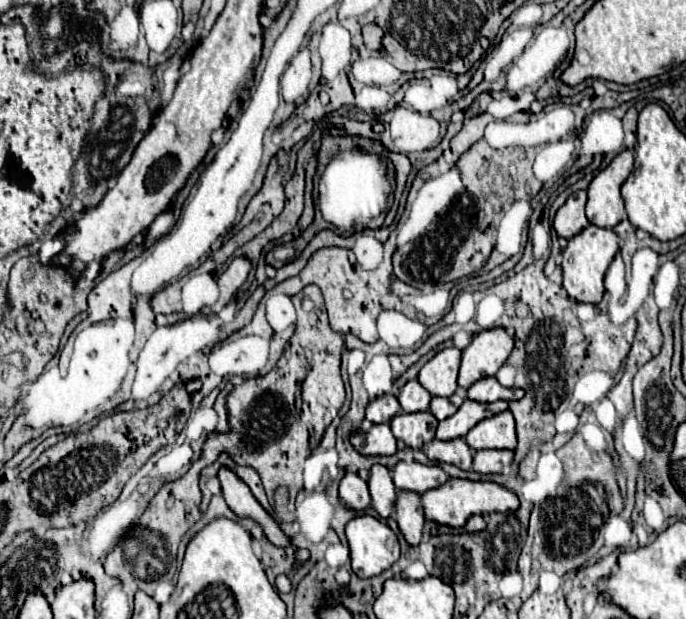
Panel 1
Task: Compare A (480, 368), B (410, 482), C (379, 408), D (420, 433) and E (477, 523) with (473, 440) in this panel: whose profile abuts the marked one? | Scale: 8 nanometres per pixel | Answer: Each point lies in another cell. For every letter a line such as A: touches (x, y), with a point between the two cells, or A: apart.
A: apart
B: apart
C: apart
D: apart
E: apart

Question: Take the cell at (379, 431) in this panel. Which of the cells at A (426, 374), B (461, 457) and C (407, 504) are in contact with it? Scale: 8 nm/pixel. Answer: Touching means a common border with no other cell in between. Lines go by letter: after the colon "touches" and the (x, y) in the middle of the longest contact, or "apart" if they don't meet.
A: apart
B: apart
C: apart

